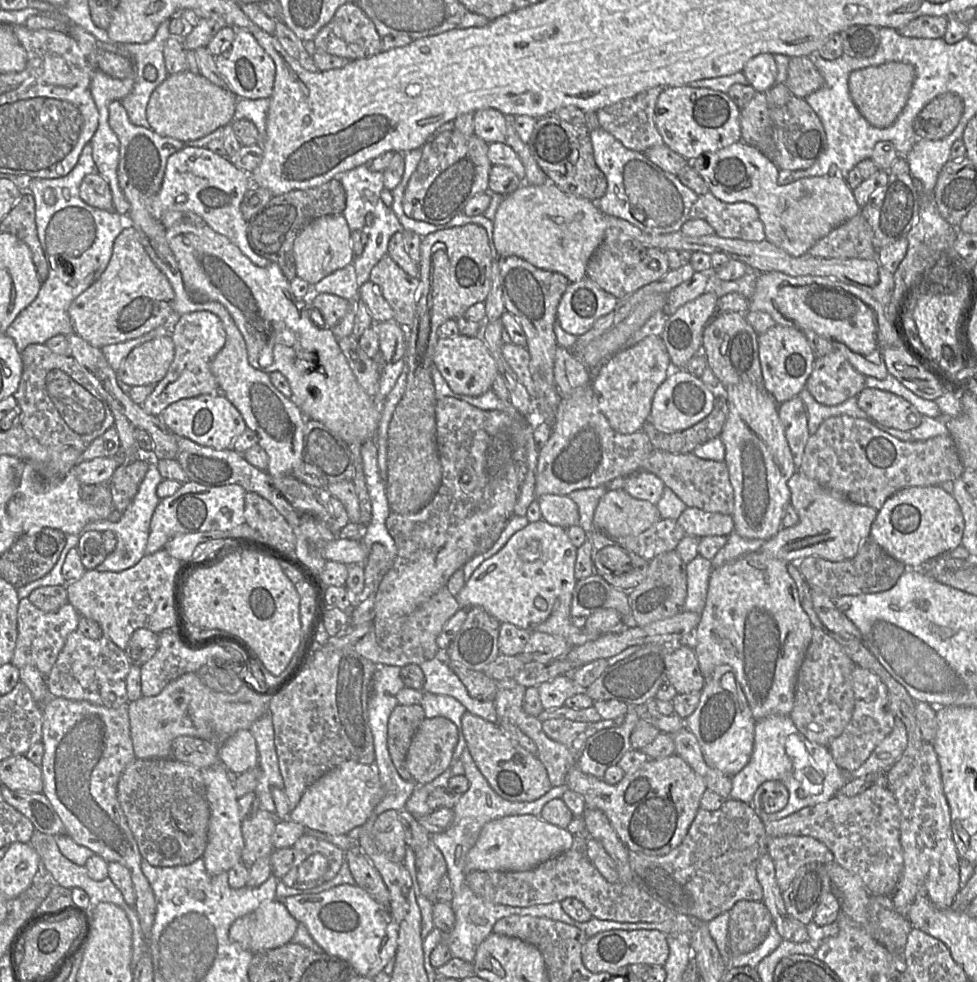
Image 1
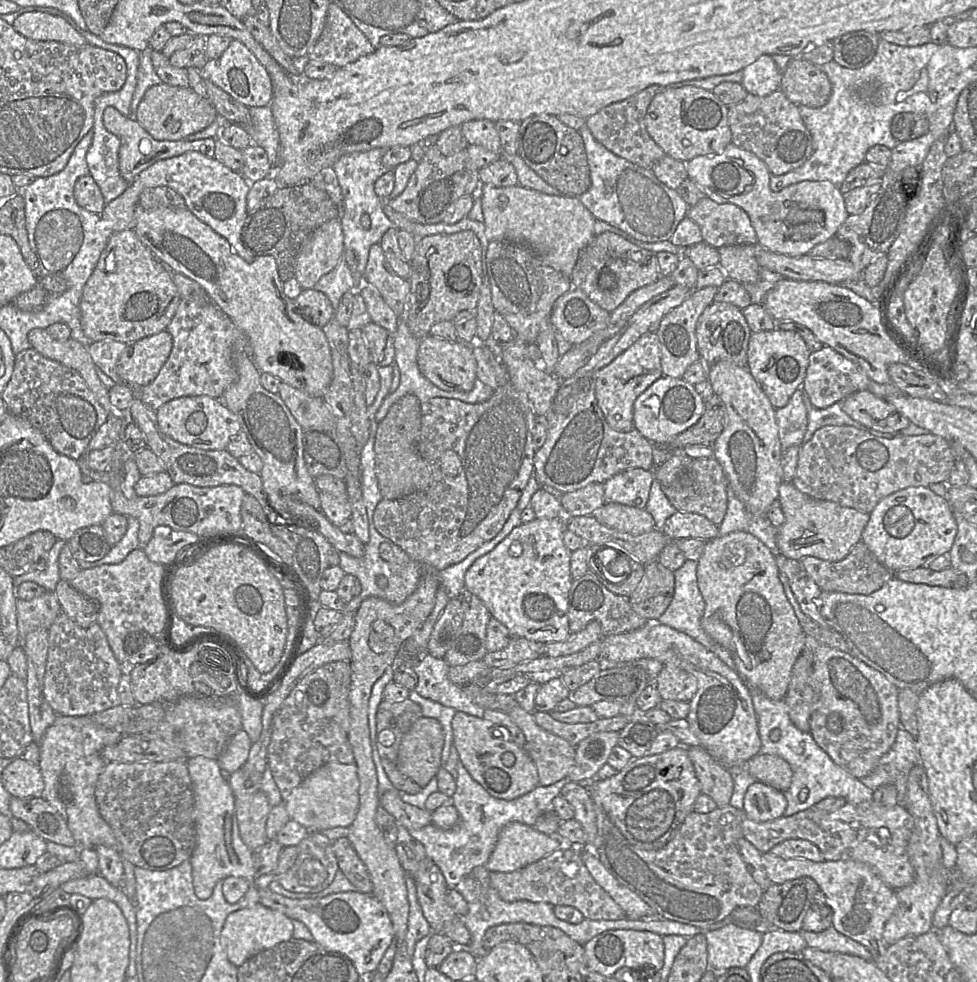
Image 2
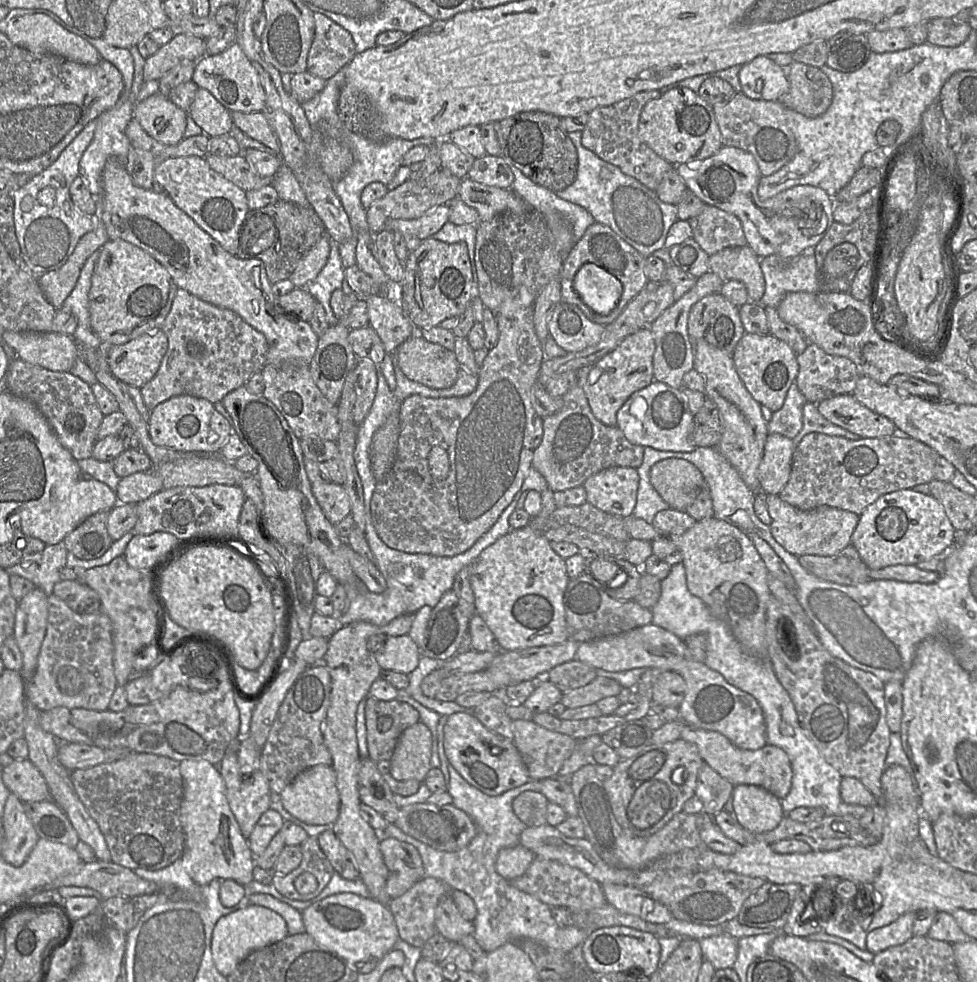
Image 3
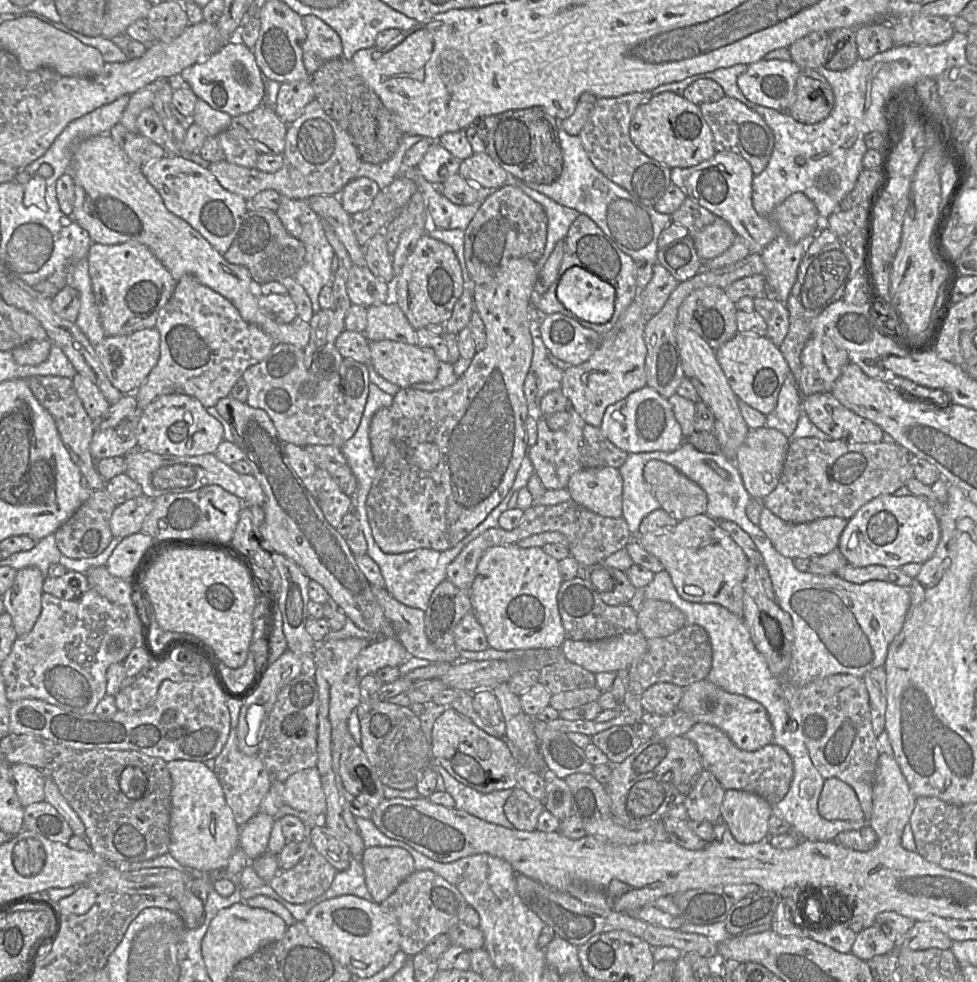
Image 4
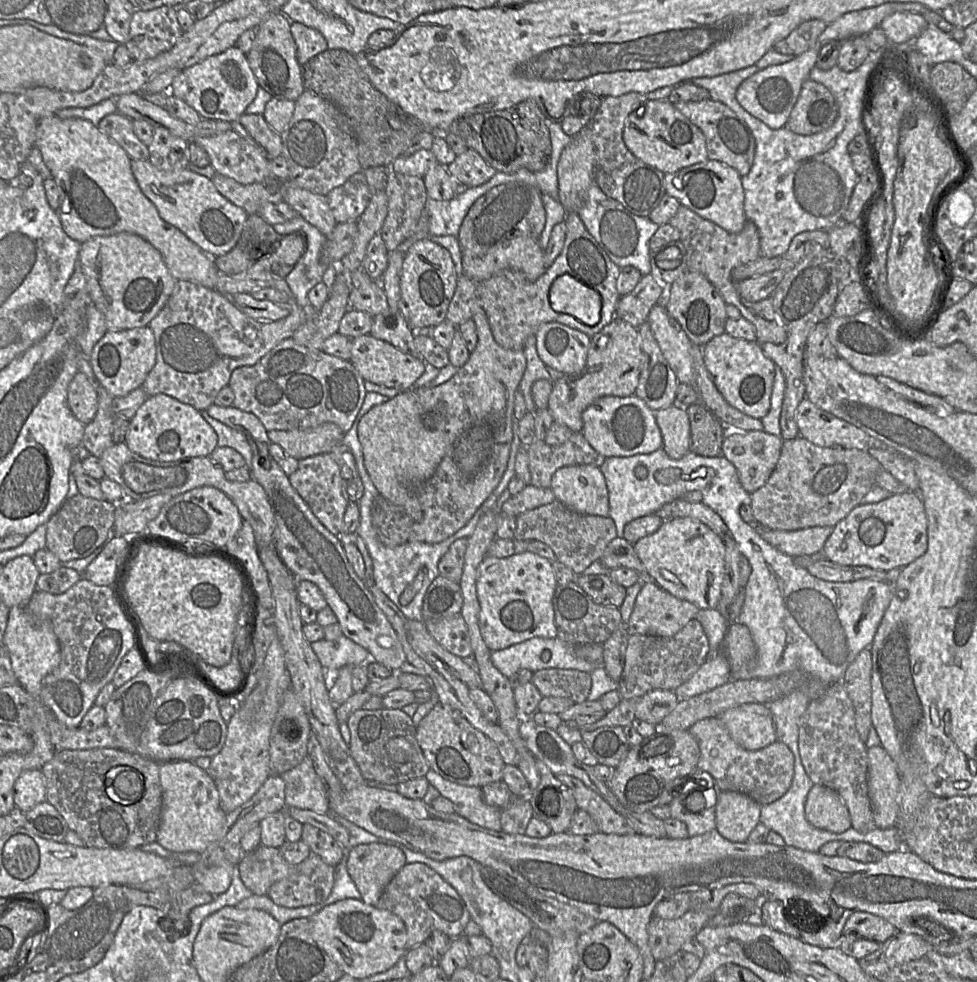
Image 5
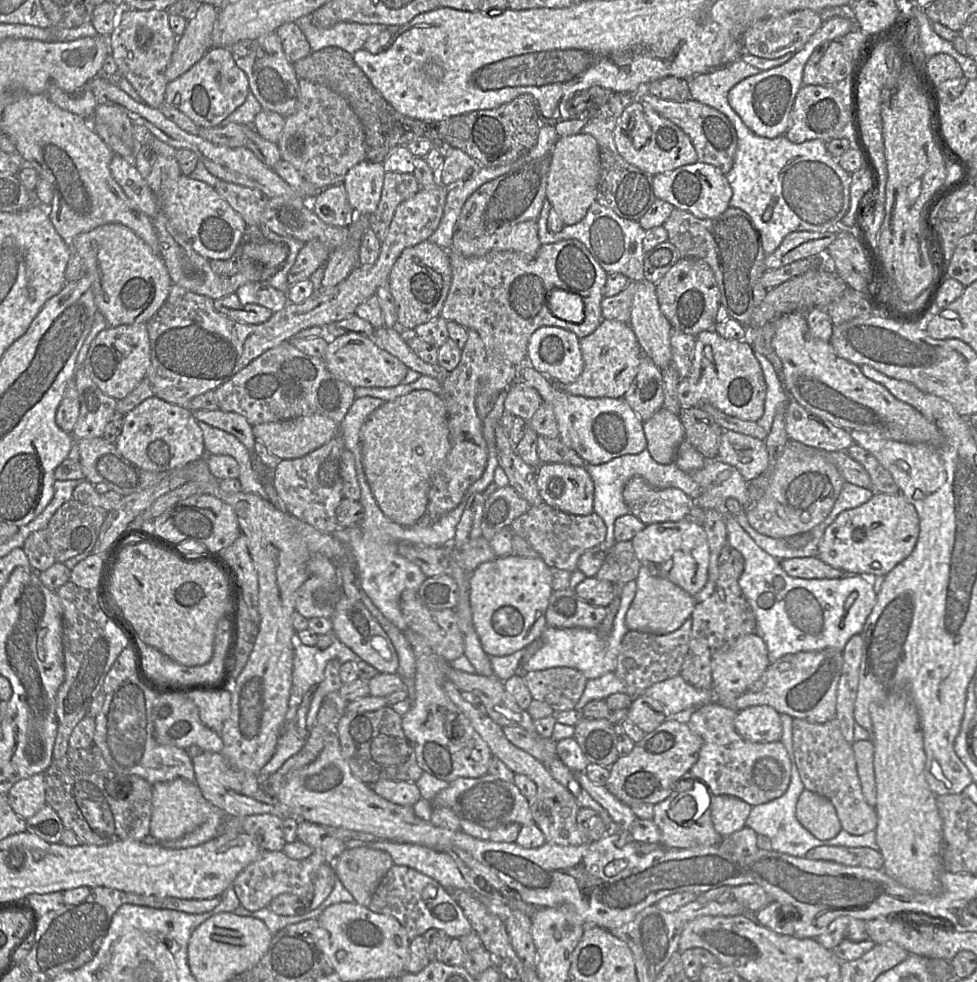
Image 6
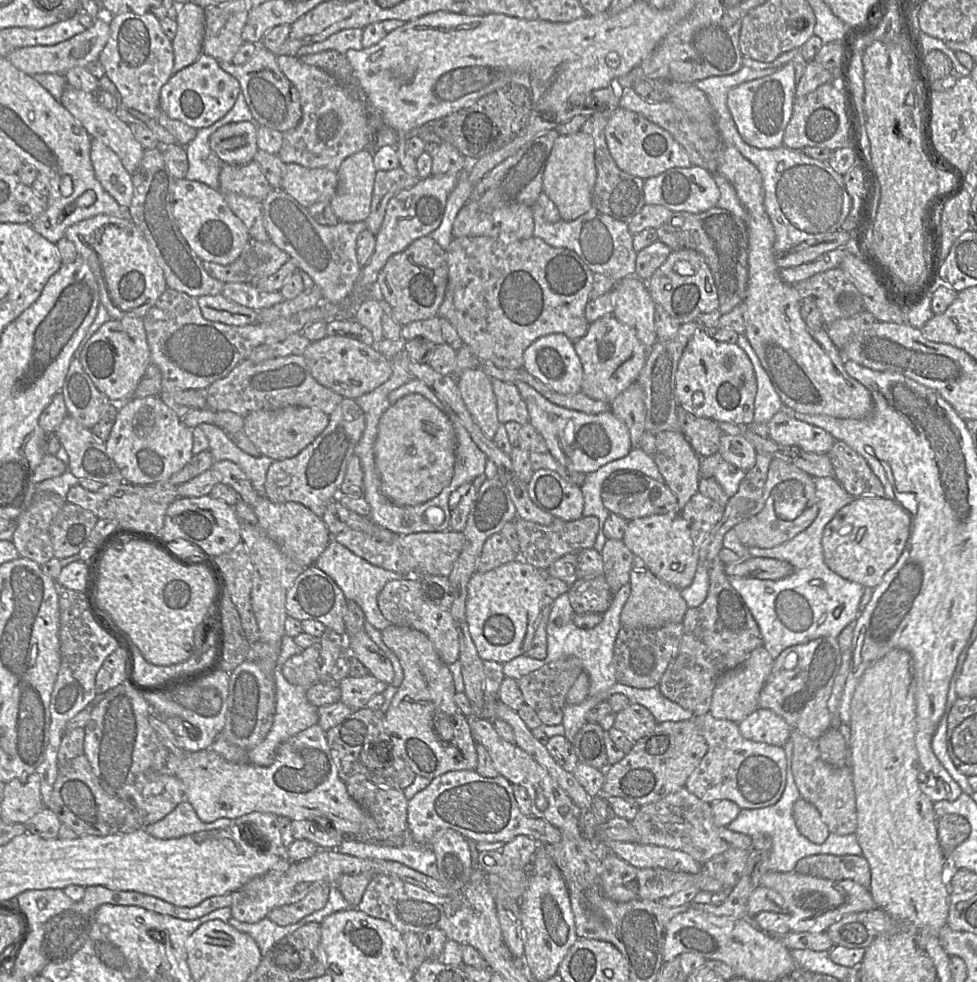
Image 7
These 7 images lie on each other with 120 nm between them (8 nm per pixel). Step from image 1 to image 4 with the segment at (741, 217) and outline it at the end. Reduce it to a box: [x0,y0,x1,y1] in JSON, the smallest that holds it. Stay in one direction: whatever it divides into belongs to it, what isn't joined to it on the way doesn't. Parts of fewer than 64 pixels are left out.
[693,217,736,260]

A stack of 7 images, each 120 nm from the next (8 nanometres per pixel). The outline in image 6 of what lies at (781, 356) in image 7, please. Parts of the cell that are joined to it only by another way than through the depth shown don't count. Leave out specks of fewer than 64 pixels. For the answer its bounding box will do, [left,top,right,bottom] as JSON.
[771,311,940,443]

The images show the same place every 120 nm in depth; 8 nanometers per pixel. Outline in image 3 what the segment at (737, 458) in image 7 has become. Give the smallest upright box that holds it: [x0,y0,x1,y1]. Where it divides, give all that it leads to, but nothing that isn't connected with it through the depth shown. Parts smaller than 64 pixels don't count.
[758,434,796,494]

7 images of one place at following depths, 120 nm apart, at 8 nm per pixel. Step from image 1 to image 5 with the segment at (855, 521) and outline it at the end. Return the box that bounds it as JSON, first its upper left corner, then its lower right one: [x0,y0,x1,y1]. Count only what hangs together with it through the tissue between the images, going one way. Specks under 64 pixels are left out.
[761,526,833,557]

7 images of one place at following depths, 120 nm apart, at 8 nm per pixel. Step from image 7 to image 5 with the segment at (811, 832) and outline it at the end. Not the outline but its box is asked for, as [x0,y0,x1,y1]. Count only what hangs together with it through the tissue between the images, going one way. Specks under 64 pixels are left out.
[804,785,851,834]

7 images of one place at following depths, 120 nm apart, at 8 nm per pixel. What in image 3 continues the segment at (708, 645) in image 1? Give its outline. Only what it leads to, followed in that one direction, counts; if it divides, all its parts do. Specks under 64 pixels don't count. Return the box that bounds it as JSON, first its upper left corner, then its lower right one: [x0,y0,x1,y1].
[669,517,771,658]

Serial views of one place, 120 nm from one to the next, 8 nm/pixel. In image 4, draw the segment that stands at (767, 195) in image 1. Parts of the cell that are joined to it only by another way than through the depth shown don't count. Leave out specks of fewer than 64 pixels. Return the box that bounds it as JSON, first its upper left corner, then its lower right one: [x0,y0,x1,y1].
[670,151,823,253]

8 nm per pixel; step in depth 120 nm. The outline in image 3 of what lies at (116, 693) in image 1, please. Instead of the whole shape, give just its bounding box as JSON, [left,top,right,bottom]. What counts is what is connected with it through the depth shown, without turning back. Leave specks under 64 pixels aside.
[26,595,118,711]

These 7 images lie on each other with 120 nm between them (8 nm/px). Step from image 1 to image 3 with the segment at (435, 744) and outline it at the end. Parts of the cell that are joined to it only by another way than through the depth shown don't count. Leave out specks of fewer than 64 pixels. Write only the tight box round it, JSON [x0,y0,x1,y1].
[391,721,432,784]

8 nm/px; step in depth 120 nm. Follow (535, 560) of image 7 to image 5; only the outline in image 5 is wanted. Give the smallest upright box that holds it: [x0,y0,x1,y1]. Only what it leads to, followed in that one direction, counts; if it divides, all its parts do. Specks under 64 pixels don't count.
[516,500,617,576]

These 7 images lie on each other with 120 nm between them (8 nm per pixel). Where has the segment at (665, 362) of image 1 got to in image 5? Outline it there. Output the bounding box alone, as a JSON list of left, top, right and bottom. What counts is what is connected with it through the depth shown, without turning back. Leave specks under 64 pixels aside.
[547,318,641,432]

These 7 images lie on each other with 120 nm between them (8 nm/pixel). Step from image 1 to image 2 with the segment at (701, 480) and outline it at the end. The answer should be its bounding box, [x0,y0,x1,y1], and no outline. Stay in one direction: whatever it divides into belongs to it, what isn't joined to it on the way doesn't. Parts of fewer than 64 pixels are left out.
[663,457,728,525]

